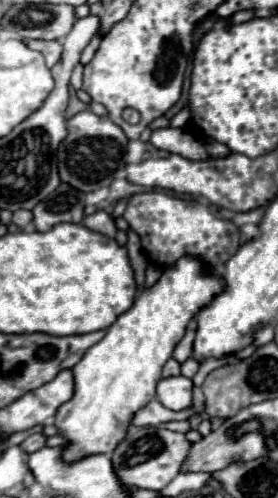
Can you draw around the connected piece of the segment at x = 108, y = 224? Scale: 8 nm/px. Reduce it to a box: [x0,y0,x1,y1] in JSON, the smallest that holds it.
[84,210,116,238]

